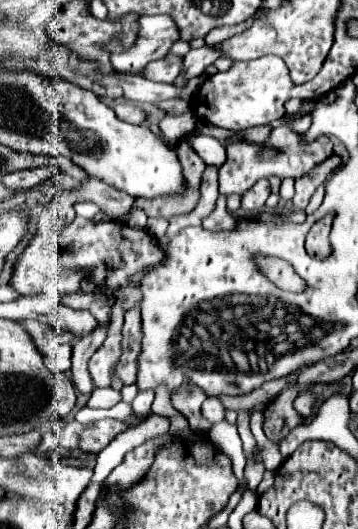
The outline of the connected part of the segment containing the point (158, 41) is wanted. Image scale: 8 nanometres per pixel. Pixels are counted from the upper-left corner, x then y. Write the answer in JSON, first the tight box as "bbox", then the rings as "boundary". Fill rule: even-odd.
{"bbox":[103,16,179,72],"boundary":[[[139,16],[137,22],[137,40],[129,48],[125,48],[119,40],[111,40],[103,46],[109,52],[113,68],[119,72],[141,72],[151,60],[167,56],[171,44],[179,40],[175,22],[169,16]]]}

